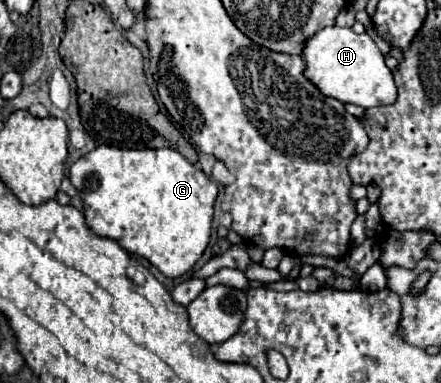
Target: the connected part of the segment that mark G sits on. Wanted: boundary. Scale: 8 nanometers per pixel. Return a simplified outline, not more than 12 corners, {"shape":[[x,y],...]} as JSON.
{"shape":[[177,150],[69,170],[87,226],[169,278],[211,238],[217,184]]}

